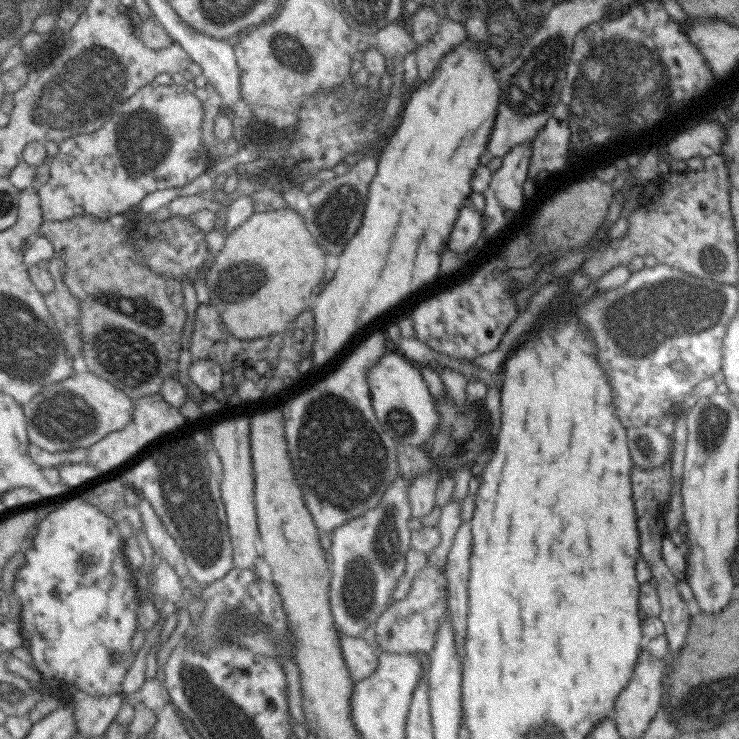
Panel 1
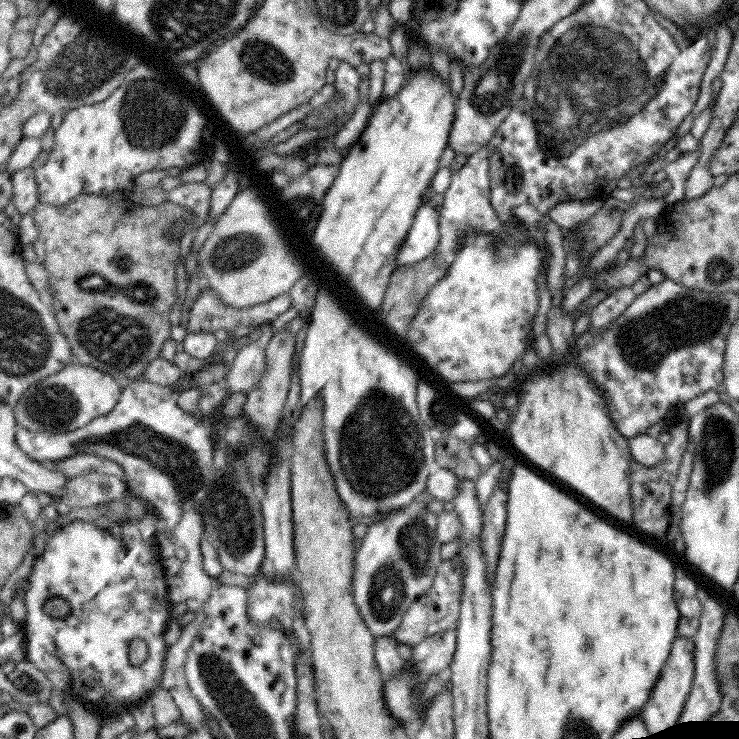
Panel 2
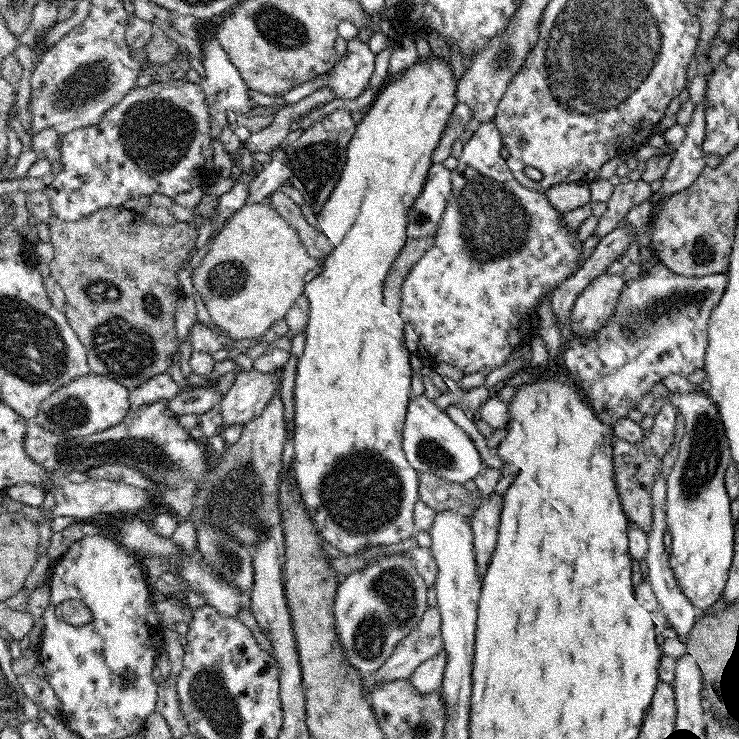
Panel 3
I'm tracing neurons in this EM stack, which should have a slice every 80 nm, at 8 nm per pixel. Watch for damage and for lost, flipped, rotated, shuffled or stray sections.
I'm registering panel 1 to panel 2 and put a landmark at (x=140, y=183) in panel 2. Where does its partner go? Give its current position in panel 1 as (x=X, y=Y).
(x=141, y=203)

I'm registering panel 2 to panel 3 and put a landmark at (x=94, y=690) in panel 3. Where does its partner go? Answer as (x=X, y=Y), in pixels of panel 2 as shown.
(x=101, y=660)

